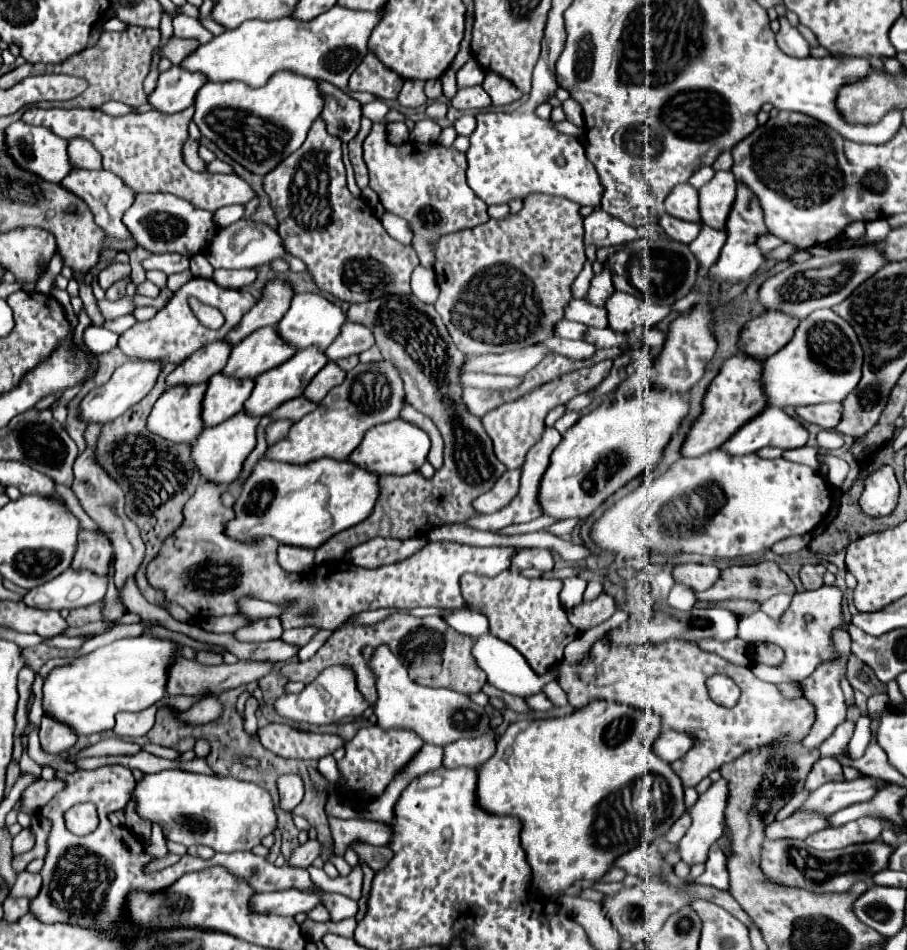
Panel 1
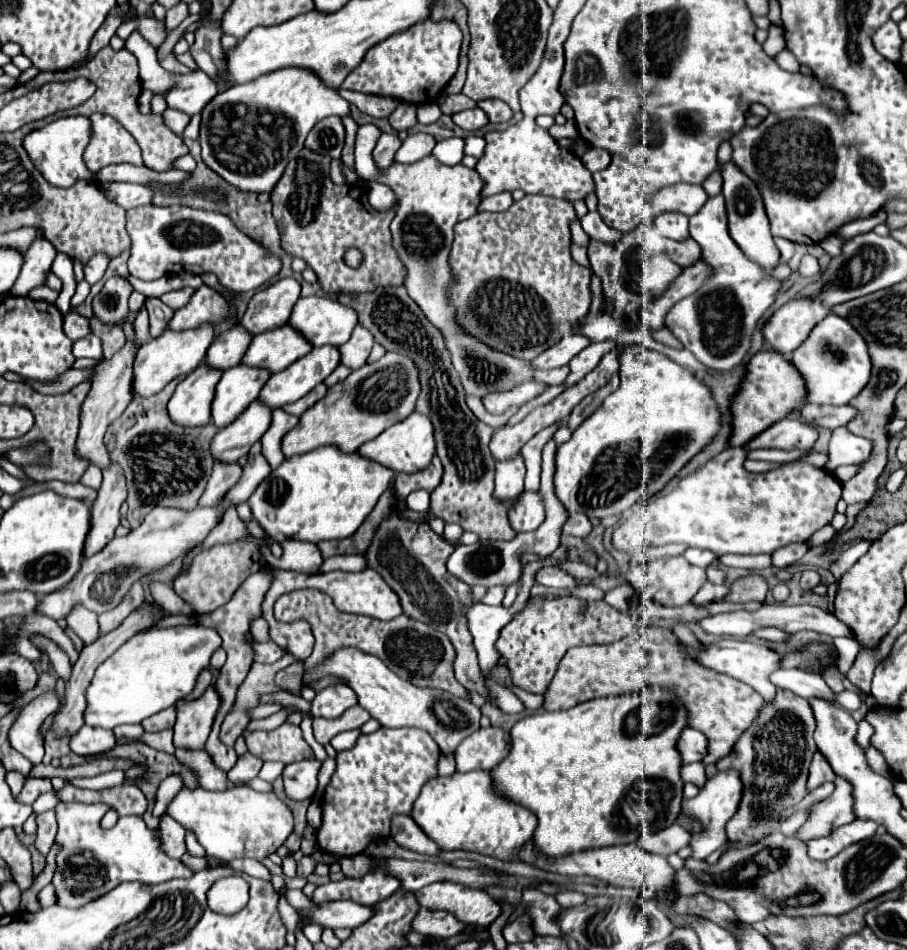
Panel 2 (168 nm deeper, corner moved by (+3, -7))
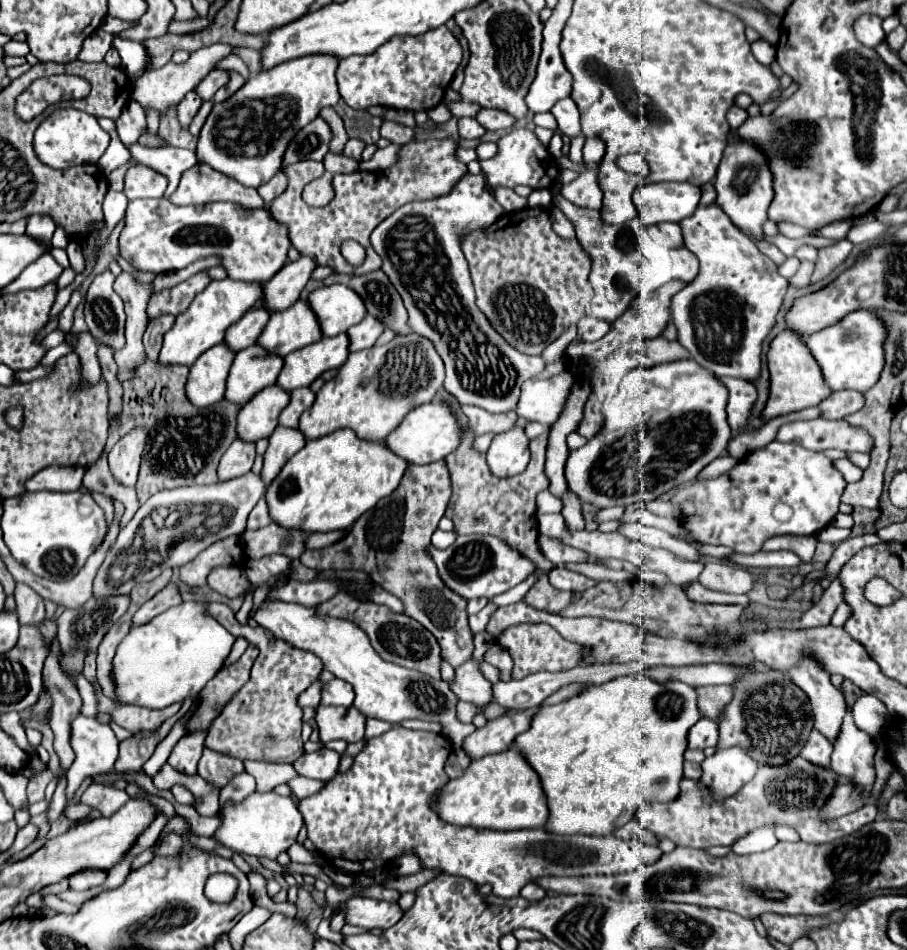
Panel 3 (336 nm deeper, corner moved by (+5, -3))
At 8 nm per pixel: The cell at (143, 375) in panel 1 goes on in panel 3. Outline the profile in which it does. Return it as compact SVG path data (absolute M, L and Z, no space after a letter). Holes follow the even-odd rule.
M222 279L212 281L188 307L184 315L176 317L174 327L164 335L164 345L160 351L160 363L180 363L180 365L192 365L206 349L218 345L224 341L226 329L236 323L250 307L256 305L258 299L262 299L262 285L260 283L248 283L248 281L234 281L234 279Z

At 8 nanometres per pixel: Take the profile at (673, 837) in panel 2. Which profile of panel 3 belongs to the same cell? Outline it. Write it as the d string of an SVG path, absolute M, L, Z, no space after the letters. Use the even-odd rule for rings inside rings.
M632 819L632 821L628 821L624 827L616 829L614 835L618 835L620 839L640 839L640 841L644 841L644 843L658 843L656 835L650 833L648 829L640 827L640 823L638 823L636 819Z

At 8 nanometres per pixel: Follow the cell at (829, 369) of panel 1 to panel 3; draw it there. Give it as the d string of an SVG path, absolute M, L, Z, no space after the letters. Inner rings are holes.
M854 311L852 315L846 315L840 323L812 333L806 339L806 345L820 363L824 379L832 387L832 391L856 389L864 393L880 379L880 373L884 369L886 337L888 331L882 317L878 317L874 311Z

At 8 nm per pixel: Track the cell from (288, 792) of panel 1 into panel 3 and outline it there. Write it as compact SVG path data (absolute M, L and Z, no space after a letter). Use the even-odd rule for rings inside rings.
M326 747L302 755L300 759L296 759L294 767L300 775L310 777L310 779L320 779L320 781L328 781L338 773L338 765L340 765L340 753L330 751Z

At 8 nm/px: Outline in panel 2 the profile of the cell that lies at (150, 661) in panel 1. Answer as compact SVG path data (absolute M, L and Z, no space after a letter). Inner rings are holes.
M204 625L150 629L134 635L98 665L86 689L84 723L114 729L122 723L142 723L146 717L172 707L176 699L190 695L198 673L208 667L210 655L220 645L218 631Z

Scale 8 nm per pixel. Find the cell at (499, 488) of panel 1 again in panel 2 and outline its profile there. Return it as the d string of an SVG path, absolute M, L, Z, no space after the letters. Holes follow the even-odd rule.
M522 455L508 461L496 461L496 487L494 499L510 501L518 497L518 491L524 491L524 461Z

